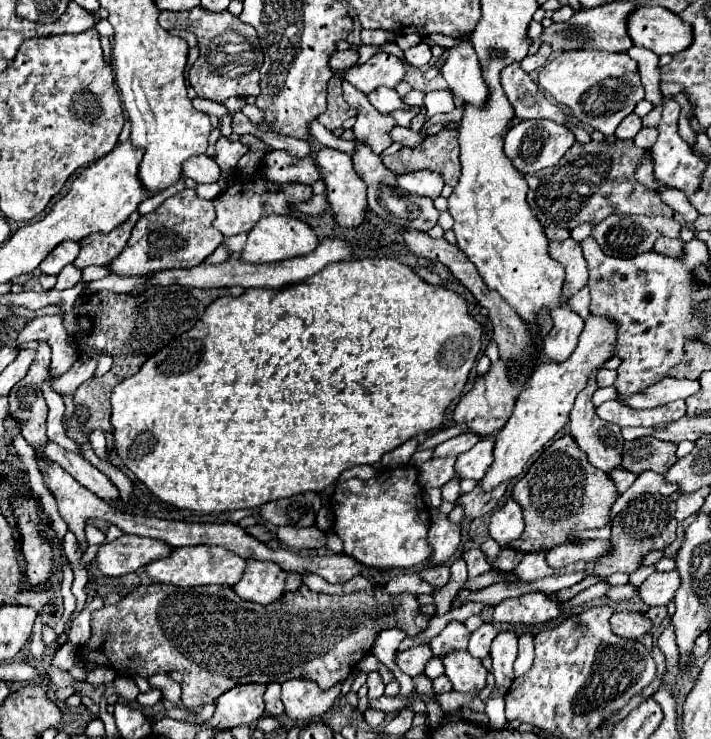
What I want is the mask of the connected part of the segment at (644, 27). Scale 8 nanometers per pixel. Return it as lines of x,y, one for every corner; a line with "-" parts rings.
640,7
628,19
628,35
634,45
646,47
656,55
676,55
690,47
692,29
664,7

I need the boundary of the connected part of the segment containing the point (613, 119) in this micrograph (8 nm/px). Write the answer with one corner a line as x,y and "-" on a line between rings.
574,49
568,53
564,51
560,57
544,65
538,85
558,103
568,105
580,123
592,125
604,135
614,135
620,121
634,111
640,99
644,99
644,87
636,71
638,65
628,53

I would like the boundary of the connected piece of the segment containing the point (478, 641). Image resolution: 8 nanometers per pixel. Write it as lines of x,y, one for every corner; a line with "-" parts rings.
484,623
480,629
476,629
476,631
470,635
468,653
472,653
472,655
478,657
478,659
488,657
488,653
490,653
490,643
492,643
492,639
494,639
496,635
498,635
498,629
496,629
494,625

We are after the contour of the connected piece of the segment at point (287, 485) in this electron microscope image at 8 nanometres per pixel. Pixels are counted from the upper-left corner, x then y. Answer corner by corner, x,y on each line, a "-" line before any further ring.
350,259
350,261
338,261
338,263
330,263
328,267
324,267
322,271
318,271
316,275
312,275
310,279
296,283
296,285
288,285
282,289
246,289
240,297
220,297
216,301
212,301
212,305
206,307
202,319
186,333
182,333
180,337
176,337
174,341
170,341
166,347
162,347
156,355
152,355
140,369
138,373
134,373
132,377
120,381
118,385
112,387
112,429
114,429
114,445
116,445
116,453
120,455
120,459
124,461
124,465
164,503
174,505
178,509
188,509
188,511
196,511
196,513
204,513
204,515
212,515
212,513
224,513
224,511
236,511
236,509
248,509
248,507
258,507
264,505
268,501
276,501
276,499
284,499
284,497
292,497
298,493
306,493
306,491
324,491
328,485
332,485
342,471
354,467
354,465
374,465
376,461
382,459
384,453
396,449
398,445
402,445
404,441
412,439
418,433
428,433
432,429
436,429
442,423
442,415
448,409
448,405
462,395
464,385
468,381
470,369
476,363
476,357
480,353
480,337
482,337
482,327
468,315
468,307
466,301
462,297
458,297
456,293
444,289
444,287
432,287
428,283
424,283
408,265
402,265
396,259

